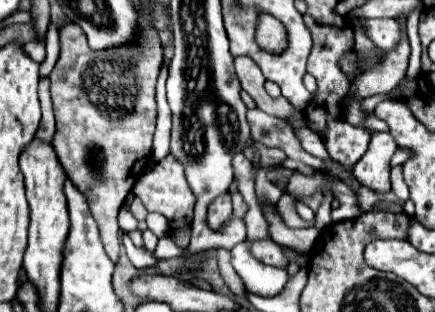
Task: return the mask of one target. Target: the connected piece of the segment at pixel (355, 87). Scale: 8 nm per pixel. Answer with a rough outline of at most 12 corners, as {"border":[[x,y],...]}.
{"border":[[406,16],[402,38],[384,62],[350,84],[348,98],[388,94],[405,77],[411,53]]}

